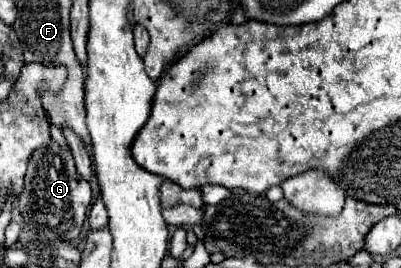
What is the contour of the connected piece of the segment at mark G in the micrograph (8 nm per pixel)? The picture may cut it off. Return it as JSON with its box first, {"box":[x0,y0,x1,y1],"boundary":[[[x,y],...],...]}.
{"box":[17,140,89,242],"boundary":[[[51,140],[47,146],[37,148],[31,154],[25,174],[25,186],[17,200],[17,210],[31,230],[43,236],[59,236],[59,240],[63,242],[73,242],[83,230],[89,204],[89,182],[79,176],[69,148],[63,148],[55,140]]]}

